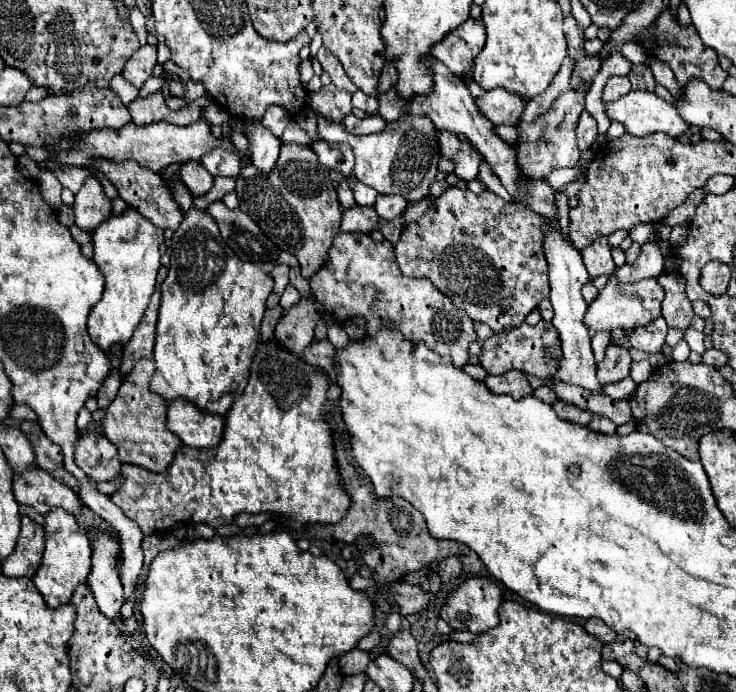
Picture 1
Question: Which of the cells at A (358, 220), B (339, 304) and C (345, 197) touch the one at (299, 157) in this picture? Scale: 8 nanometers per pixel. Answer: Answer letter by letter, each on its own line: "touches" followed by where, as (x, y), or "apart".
A: touches (341, 219)
B: touches (326, 259)
C: touches (338, 199)

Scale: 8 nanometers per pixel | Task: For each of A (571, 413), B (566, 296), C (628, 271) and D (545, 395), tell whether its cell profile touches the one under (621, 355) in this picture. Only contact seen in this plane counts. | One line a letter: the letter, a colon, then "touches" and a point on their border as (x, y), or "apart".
A: apart
B: touches (596, 376)
C: apart
D: apart

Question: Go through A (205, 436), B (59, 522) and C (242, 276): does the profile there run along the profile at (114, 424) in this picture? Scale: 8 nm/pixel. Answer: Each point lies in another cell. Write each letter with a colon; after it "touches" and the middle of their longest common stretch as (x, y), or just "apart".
A: touches (168, 428)
B: apart
C: touches (150, 387)

